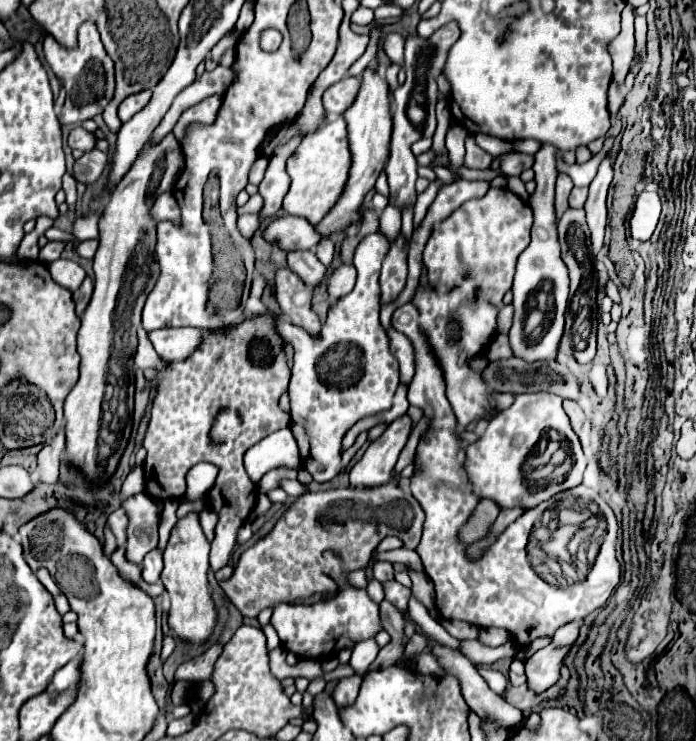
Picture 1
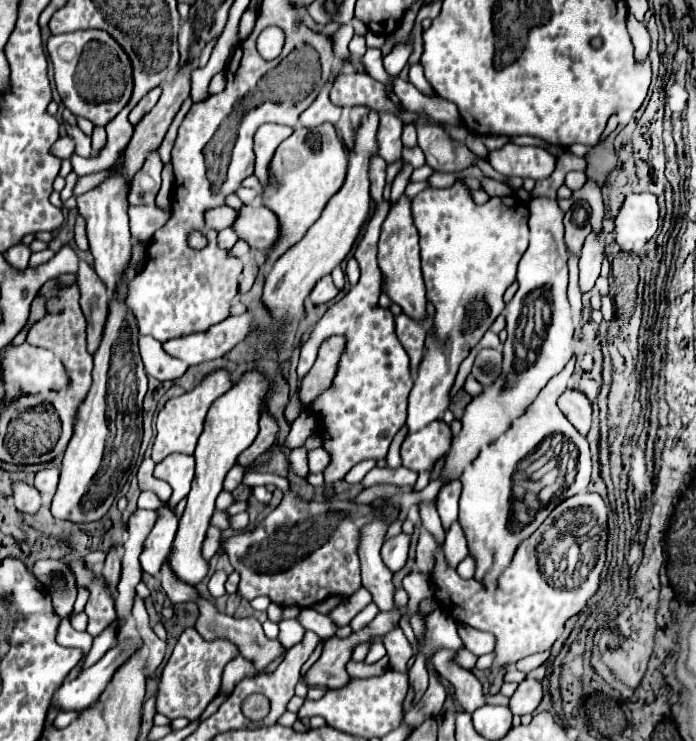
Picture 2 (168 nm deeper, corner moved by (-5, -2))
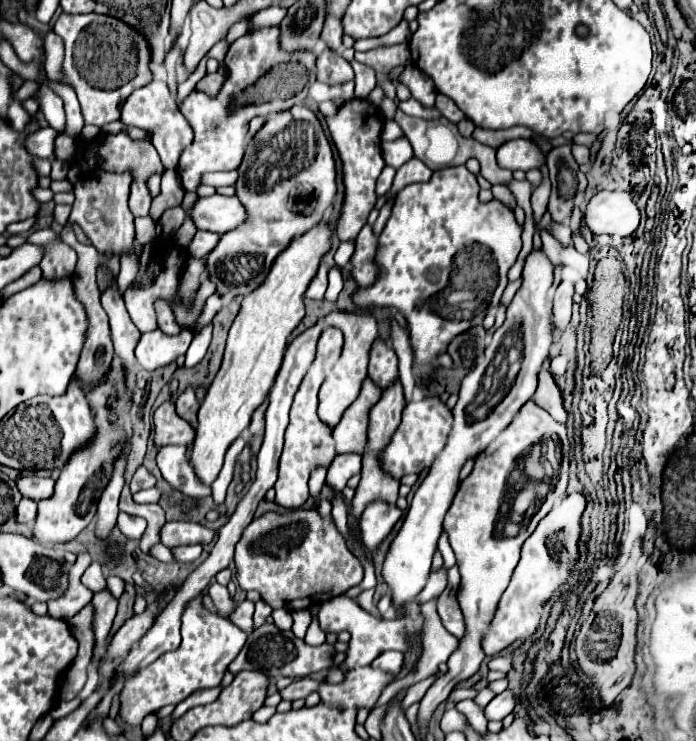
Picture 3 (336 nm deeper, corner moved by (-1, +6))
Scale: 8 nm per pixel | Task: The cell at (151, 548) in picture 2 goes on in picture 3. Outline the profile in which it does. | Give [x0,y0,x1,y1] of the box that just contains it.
[117,511,147,541]

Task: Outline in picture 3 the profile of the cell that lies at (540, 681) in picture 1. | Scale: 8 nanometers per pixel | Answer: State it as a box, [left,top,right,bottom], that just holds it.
[485,689,517,721]

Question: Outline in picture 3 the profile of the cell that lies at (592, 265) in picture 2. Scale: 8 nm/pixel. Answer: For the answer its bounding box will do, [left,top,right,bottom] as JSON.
[553,283,573,331]

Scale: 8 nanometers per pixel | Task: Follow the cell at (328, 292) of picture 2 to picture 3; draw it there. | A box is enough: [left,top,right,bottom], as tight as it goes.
[305,265,327,301]

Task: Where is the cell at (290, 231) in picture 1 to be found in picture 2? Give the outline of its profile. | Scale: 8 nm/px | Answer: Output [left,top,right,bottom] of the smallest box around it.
[233,205,279,253]

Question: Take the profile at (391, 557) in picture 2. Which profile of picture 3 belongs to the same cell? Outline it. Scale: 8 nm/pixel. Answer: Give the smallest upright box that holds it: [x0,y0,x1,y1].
[359,501,403,551]

